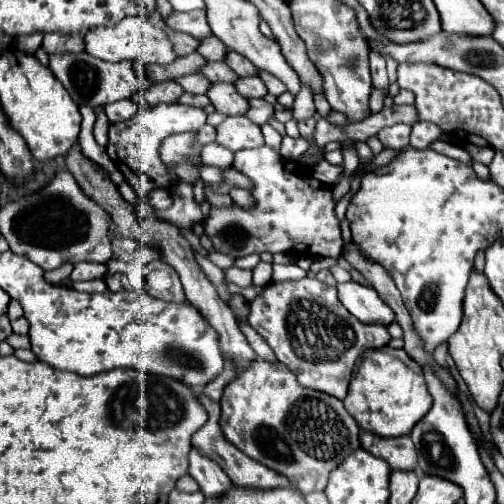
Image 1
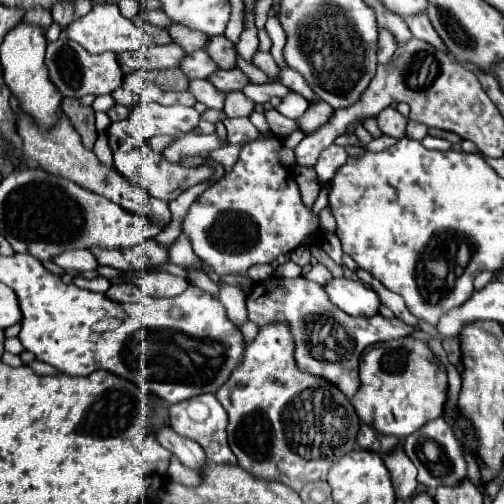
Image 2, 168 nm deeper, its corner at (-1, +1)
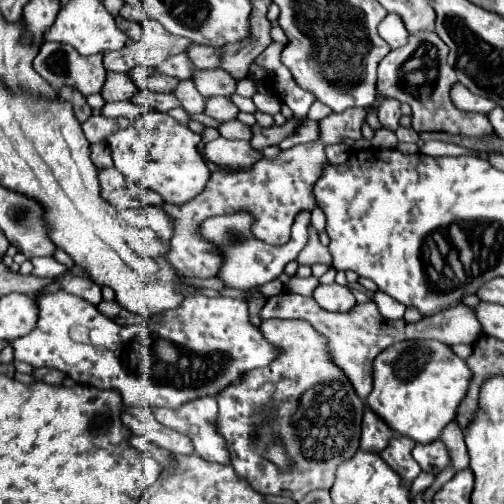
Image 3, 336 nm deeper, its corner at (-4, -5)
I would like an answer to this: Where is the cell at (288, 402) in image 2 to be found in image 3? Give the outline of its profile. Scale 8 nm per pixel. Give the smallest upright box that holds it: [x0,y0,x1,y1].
[216,320,364,502]

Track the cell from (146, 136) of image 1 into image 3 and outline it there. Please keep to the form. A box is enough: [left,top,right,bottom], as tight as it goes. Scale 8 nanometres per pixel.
[106,112,210,204]

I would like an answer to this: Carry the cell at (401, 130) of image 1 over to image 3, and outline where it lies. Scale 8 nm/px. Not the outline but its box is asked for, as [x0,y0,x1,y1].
[378,98,400,130]

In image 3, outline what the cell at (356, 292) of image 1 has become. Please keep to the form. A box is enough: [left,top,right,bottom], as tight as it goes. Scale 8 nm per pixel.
[312,284,356,312]

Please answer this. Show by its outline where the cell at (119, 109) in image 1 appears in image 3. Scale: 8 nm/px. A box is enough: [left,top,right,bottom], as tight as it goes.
[82,116,120,142]

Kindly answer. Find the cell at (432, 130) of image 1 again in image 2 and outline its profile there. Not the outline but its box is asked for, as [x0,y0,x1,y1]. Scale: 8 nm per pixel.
[407,122,427,140]

